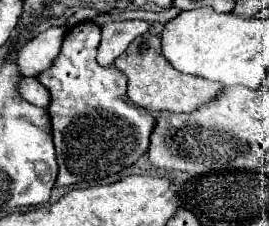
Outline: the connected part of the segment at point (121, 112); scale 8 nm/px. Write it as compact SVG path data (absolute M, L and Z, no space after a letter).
M93 21L71 27L59 57L39 75L39 81L51 91L49 117L59 165L57 187L115 175L133 165L149 147L153 113L127 99L127 77L117 67L101 67L95 61L99 39L101 29Z

